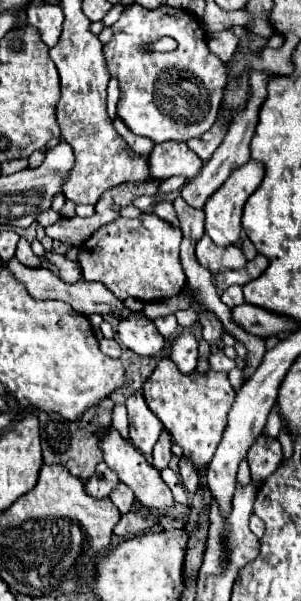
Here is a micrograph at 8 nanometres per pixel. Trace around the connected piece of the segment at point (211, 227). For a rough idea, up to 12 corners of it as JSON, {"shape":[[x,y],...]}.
{"shape":[[249,160],[207,200],[205,232],[219,248],[239,244],[247,198],[265,174]]}

